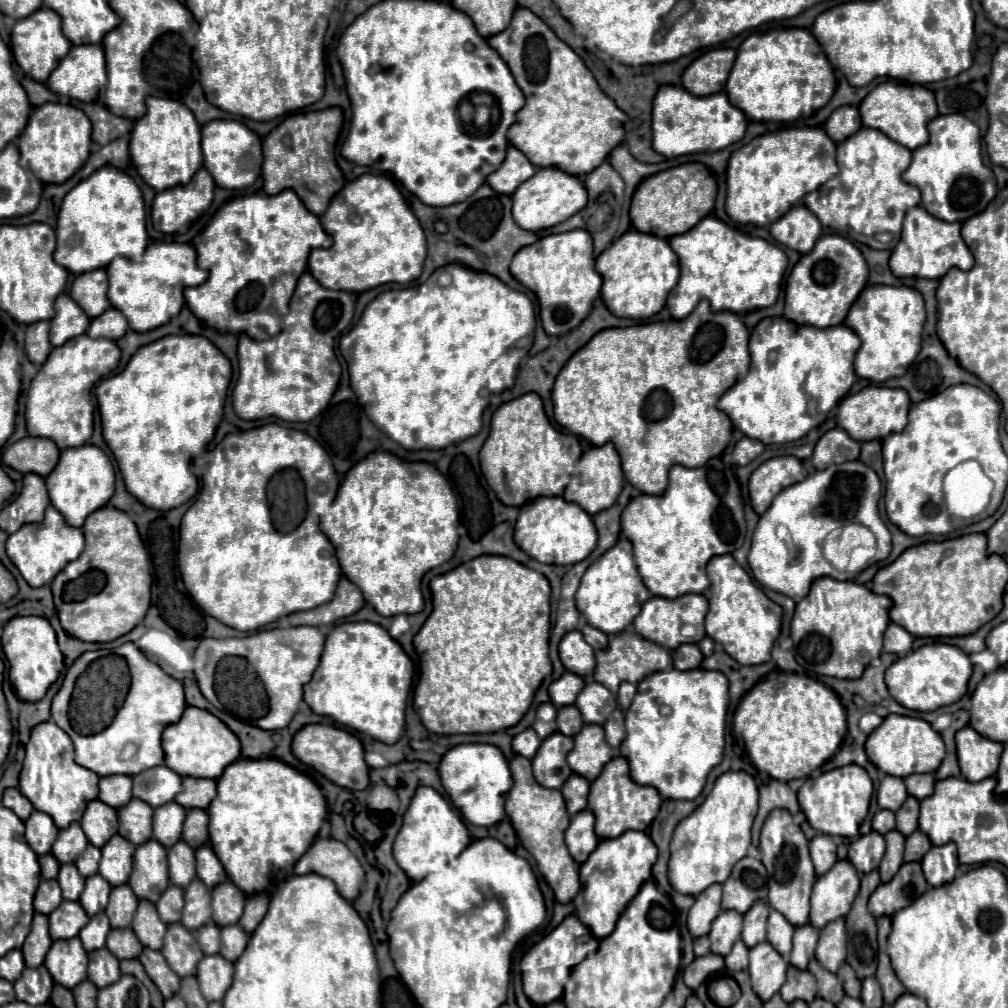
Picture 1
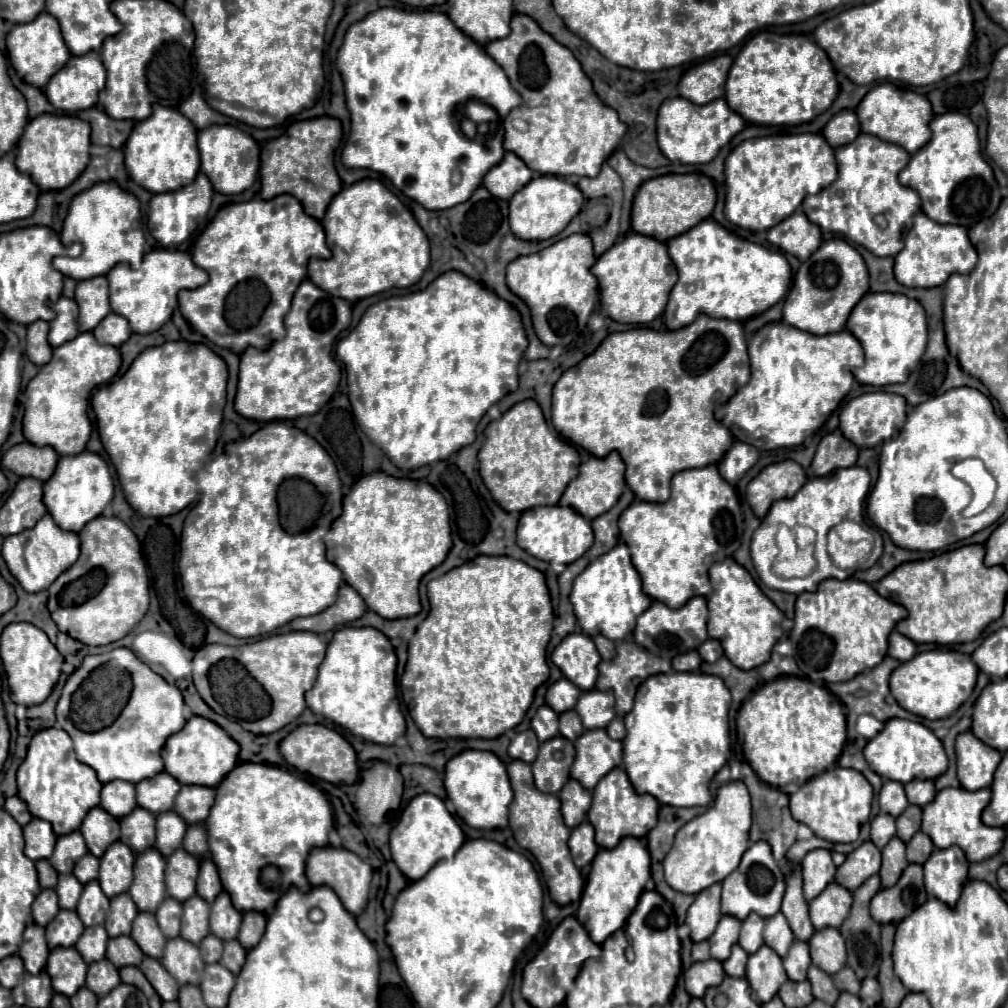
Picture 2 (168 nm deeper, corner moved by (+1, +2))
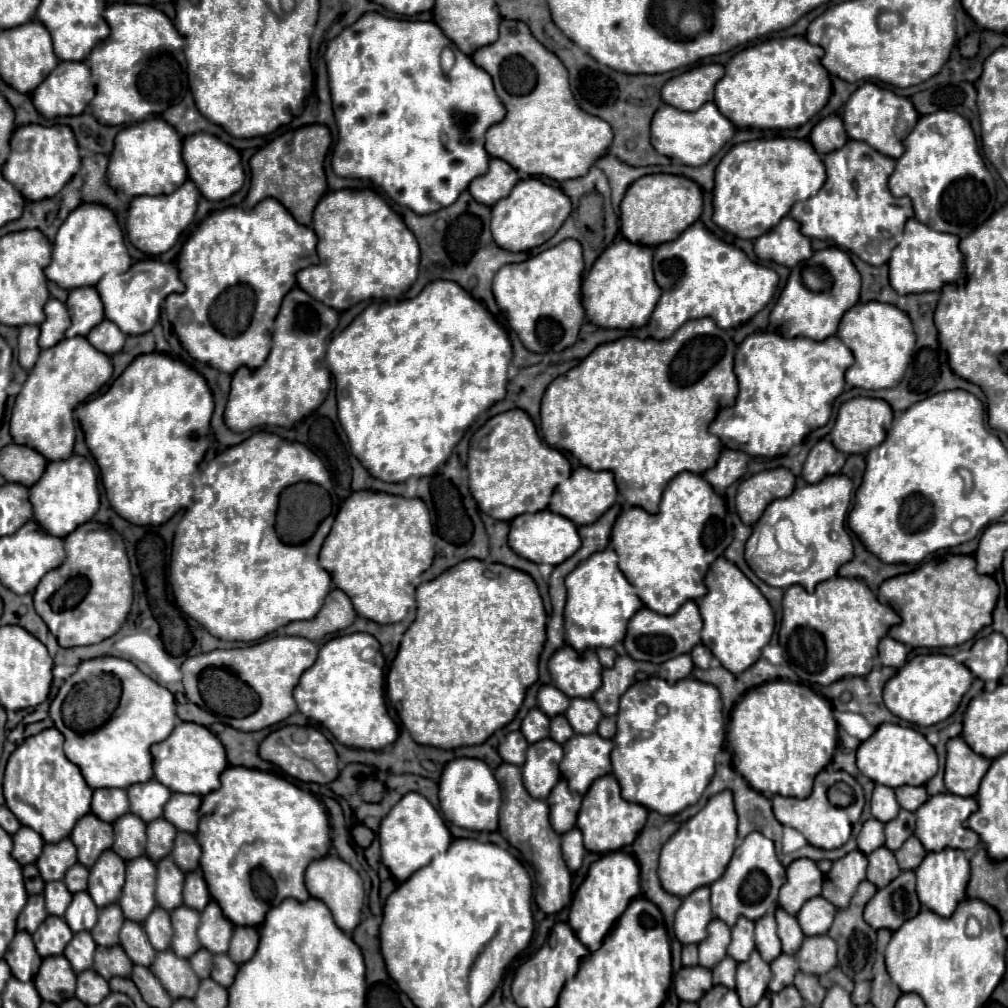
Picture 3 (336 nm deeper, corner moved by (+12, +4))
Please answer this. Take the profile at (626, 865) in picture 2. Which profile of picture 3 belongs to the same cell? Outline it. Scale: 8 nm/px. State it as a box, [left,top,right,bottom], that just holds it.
[568,850,640,952]

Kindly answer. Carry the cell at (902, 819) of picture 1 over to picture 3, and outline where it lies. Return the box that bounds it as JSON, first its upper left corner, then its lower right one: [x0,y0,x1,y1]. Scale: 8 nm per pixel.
[884,810,916,852]

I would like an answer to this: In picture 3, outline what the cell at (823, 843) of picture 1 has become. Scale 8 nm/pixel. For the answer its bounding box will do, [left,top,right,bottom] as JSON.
[778,858,824,916]

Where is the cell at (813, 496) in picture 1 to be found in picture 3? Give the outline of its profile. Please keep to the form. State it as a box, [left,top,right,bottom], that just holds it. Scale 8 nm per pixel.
[746,474,852,592]

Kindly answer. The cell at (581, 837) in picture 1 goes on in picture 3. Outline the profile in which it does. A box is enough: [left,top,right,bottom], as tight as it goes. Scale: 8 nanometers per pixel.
[562,828,584,872]

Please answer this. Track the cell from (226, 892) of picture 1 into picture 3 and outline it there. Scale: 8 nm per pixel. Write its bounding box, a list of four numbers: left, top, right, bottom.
[198,900,234,954]

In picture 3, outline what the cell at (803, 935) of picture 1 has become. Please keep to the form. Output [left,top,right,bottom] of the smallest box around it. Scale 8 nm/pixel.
[768,954,798,992]

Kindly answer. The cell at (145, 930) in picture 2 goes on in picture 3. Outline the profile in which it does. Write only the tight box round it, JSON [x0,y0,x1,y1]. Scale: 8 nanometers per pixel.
[120,920,156,968]

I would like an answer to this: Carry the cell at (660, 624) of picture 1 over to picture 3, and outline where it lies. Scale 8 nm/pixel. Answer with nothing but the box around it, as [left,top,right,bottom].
[624,602,702,664]

